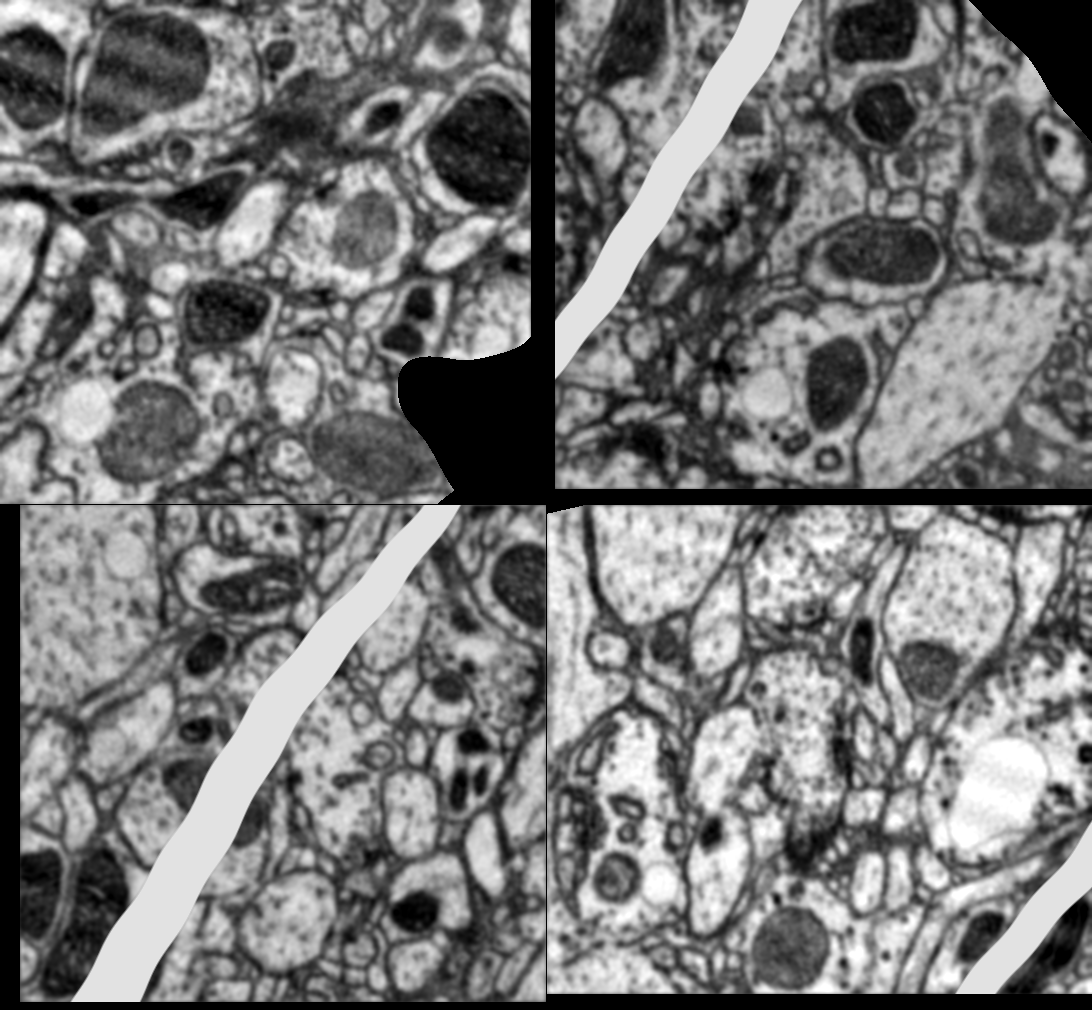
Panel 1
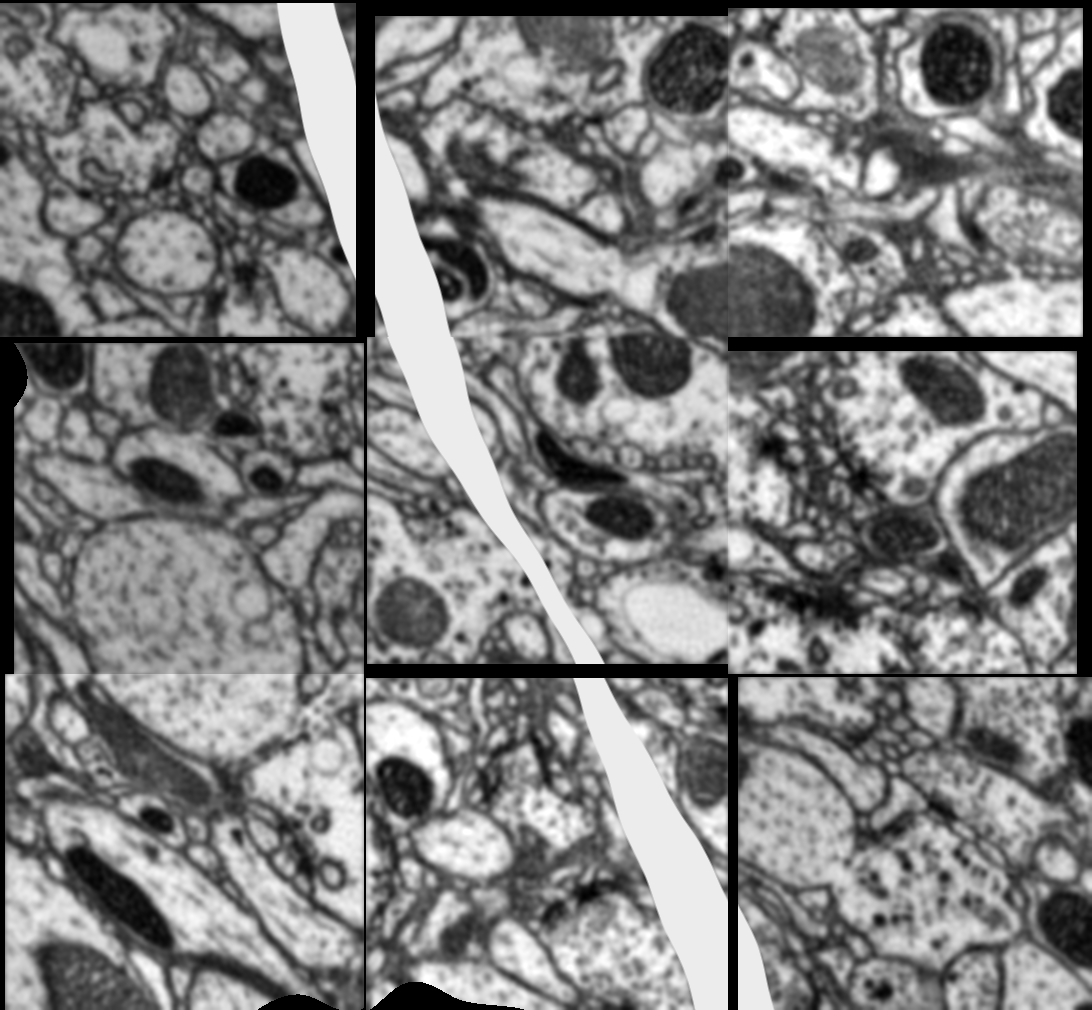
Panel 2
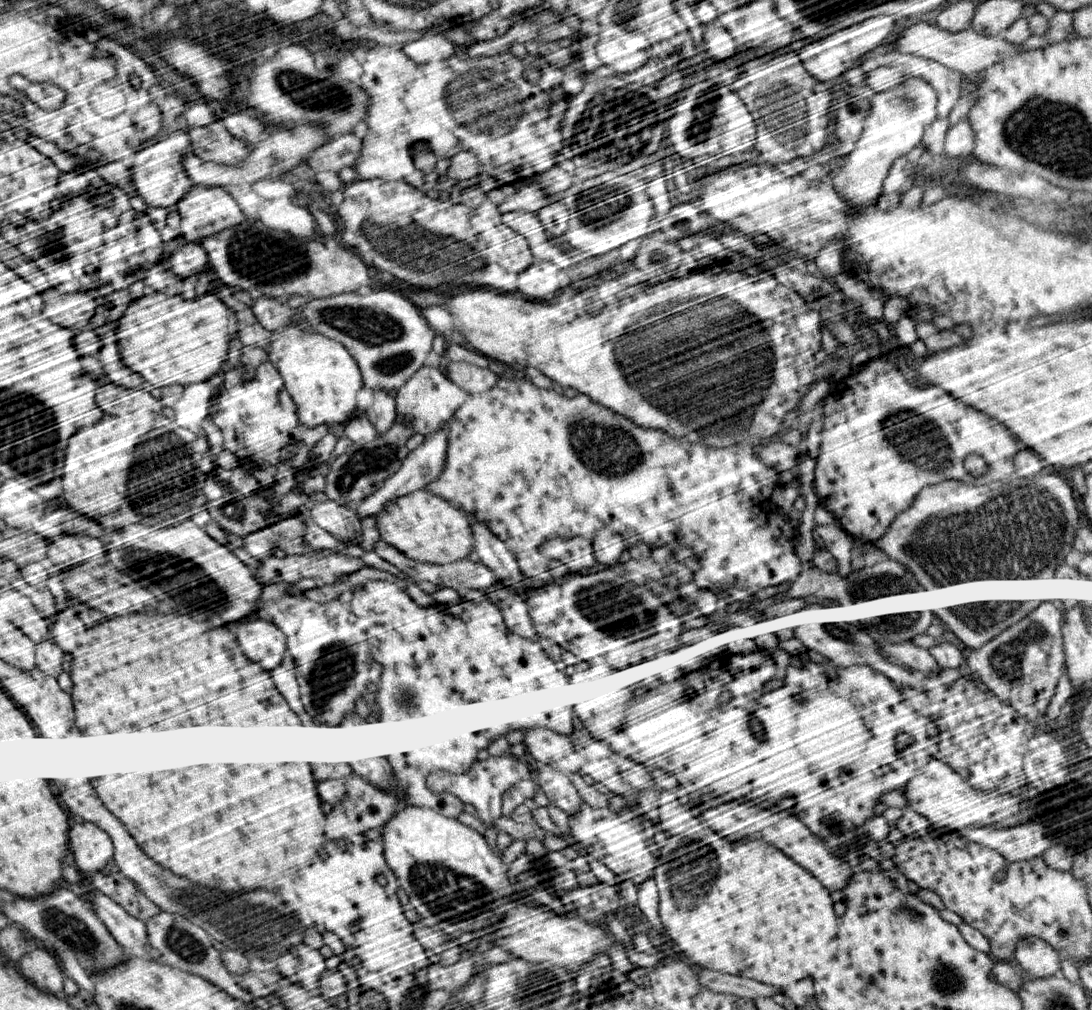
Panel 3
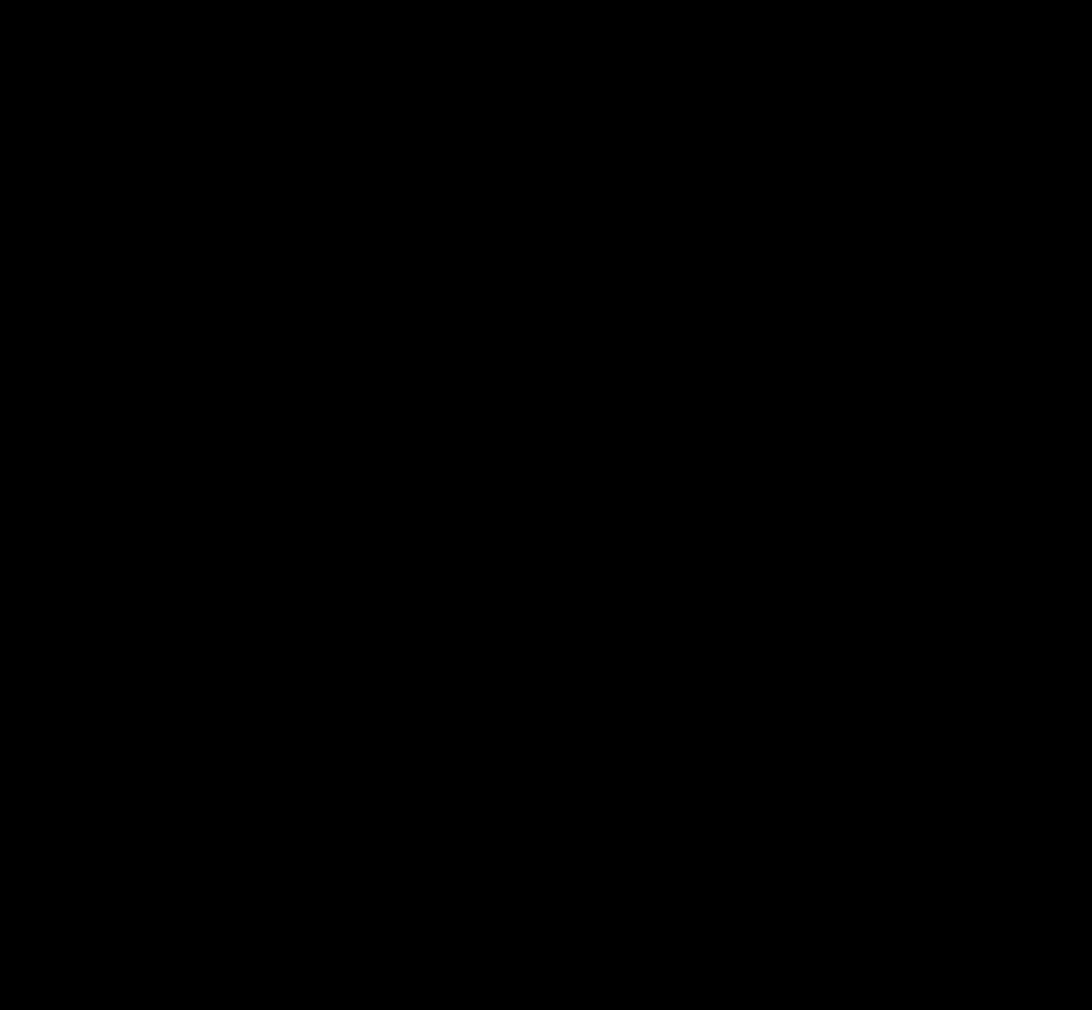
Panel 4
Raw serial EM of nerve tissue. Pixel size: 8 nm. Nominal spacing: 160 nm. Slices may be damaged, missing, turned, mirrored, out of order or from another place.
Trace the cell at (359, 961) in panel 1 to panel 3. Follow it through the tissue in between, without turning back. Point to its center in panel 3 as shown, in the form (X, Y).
(188, 259)

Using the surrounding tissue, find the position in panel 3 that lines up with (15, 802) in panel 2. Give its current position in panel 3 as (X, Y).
(38, 934)

